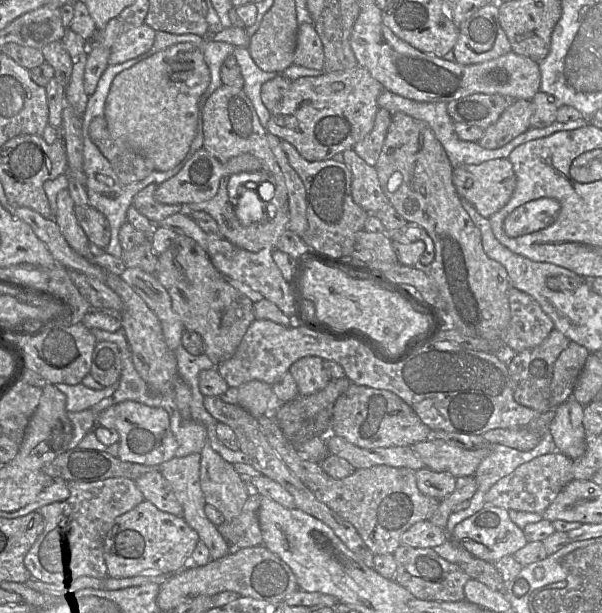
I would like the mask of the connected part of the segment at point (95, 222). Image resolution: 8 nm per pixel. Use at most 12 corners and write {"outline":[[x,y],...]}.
{"outline":[[91,205],[74,213],[90,243],[105,248],[110,241],[106,217]]}

